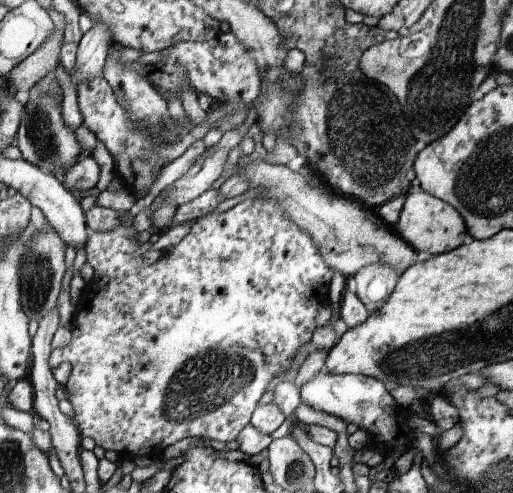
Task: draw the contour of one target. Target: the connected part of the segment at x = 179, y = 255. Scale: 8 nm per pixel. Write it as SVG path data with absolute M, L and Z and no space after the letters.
M244 198L242 202L238 202L226 212L209 213L192 224L189 234L174 246L171 254L163 254L156 262L150 262L147 256L138 254L140 245L137 235L138 231L134 228L134 216L126 212L119 216L119 223L112 230L93 232L86 238L87 262L94 269L94 276L86 284L81 297L75 304L74 316L69 327L72 340L64 348L52 350L49 357L49 366L52 369L59 367L63 362L68 362L72 366L72 372L64 388L72 404L75 424L80 430L80 435L82 438L94 439L96 446L103 447L105 452L114 451L122 458L132 459L142 455L158 457L158 452L162 452L170 444L189 437L225 443L234 441L251 423L251 418L258 409L260 399L267 392L270 382L282 372L287 372L298 350L311 341L312 334L315 334L314 328L316 328L316 304L318 306L325 304L322 296L328 296L331 289L330 280L333 280L334 274L328 268L327 262L322 260L320 252L316 254L312 236L307 231L300 230L296 222L288 218L287 211L280 206L276 198Z

